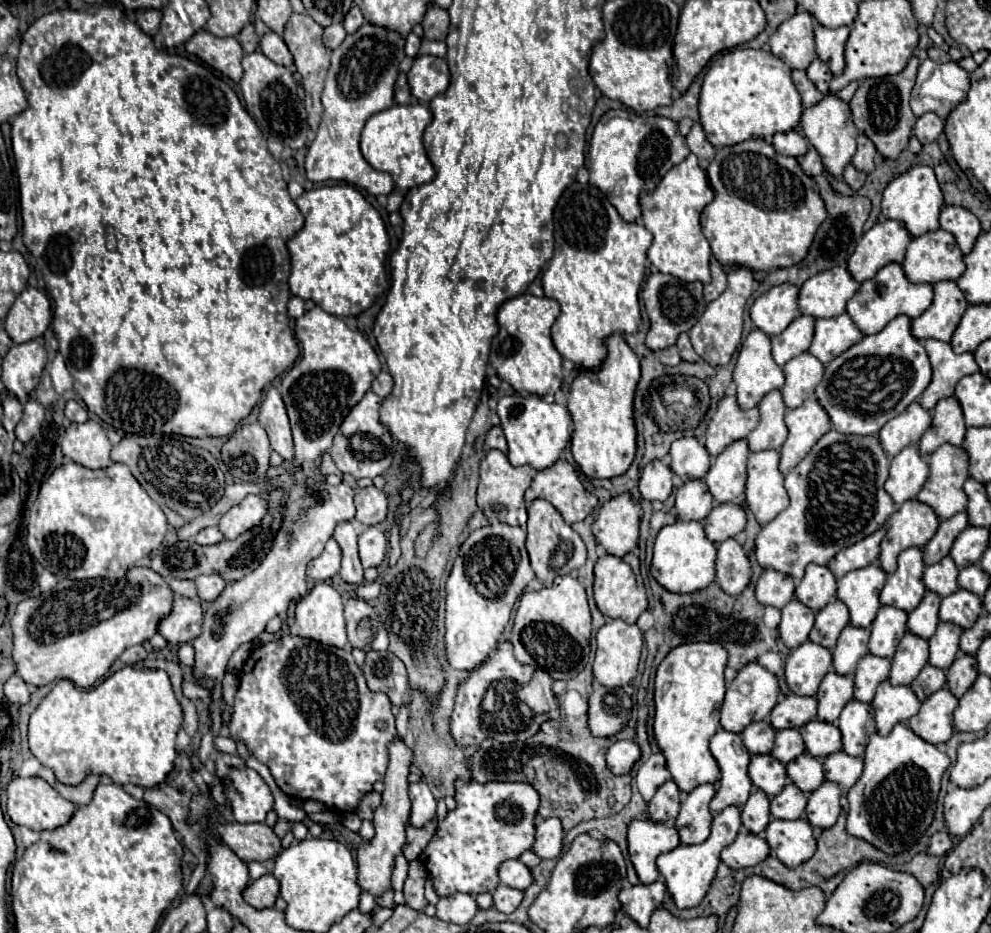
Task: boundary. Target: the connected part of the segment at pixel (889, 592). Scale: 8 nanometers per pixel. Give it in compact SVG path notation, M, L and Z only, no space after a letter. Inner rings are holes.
M909 547L897 557L897 561L897 571L887 577L885 587L881 591L881 603L897 605L899 609L905 609L909 613L919 605L927 591L923 583L923 549Z

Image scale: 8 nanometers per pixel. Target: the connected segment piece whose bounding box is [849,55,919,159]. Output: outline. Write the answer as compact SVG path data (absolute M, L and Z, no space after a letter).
M913 55L907 63L907 67L899 75L879 77L879 79L863 79L859 83L857 93L849 101L857 129L863 131L877 145L877 151L887 159L897 159L899 153L907 147L913 125L917 121L917 117L913 115L913 111L909 107L909 95L911 95L911 89L915 83L917 67L919 67L919 59Z

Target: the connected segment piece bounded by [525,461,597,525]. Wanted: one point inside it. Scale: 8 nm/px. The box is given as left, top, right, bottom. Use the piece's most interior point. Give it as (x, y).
(559, 484)

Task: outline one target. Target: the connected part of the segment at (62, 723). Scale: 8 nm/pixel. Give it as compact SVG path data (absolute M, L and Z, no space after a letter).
M127 665L115 671L99 687L79 689L69 679L57 681L49 695L41 701L29 721L29 749L31 753L65 785L79 785L89 773L111 777L115 783L135 783L141 787L159 785L173 769L177 749L175 737L183 723L183 709L173 693L169 675L163 669L147 669Z

